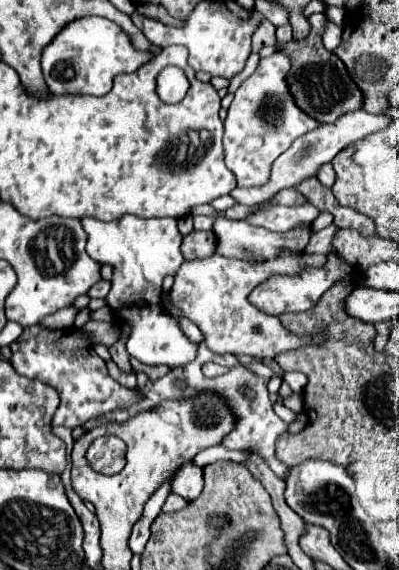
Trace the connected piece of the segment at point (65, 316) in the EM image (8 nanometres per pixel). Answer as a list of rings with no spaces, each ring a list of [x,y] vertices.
[[[68,306],[66,310],[58,310],[54,316],[42,320],[42,324],[48,326],[48,328],[62,328],[62,330],[66,330],[66,328],[72,328],[74,326],[74,320],[76,320],[78,312],[80,312],[78,308]]]

